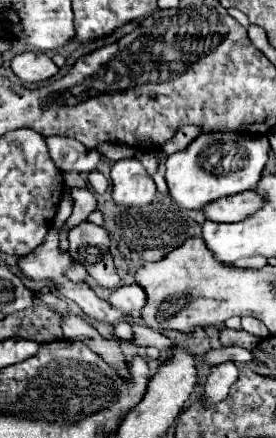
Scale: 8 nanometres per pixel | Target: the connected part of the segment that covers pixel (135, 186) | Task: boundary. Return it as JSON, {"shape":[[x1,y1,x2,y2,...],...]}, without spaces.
{"shape":[[136,158,114,162,112,166,112,200,124,208,148,206,156,194,152,176]]}

